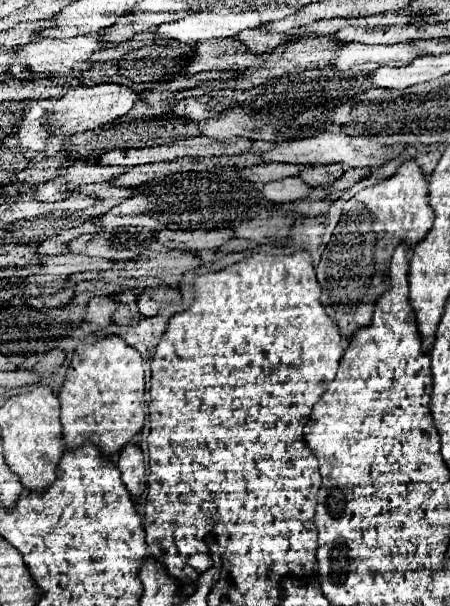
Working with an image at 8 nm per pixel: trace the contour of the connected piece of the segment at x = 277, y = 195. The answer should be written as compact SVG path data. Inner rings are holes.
M294 176L294 178L280 178L274 182L268 182L266 186L260 188L260 194L268 200L268 202L290 202L290 200L300 200L306 198L310 192L310 186L306 184L304 190L304 182Z

